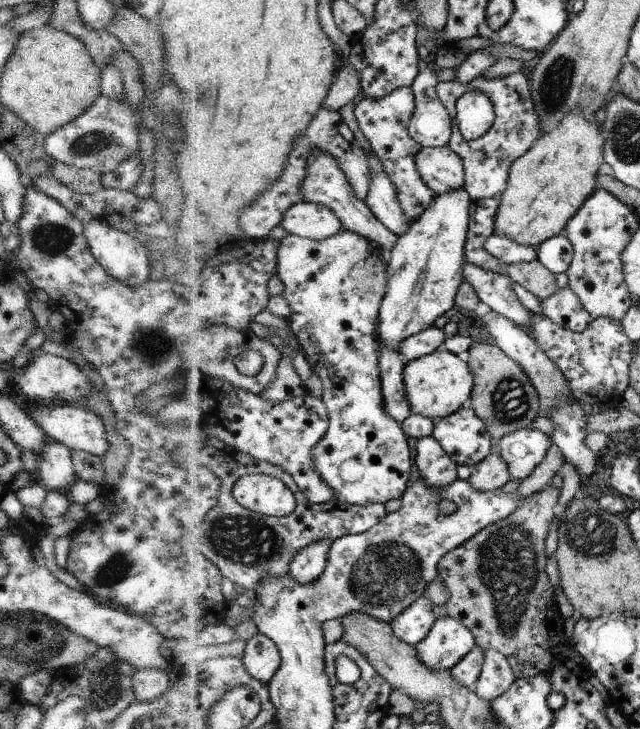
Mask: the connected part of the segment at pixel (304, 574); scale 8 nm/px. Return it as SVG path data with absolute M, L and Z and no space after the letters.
M332 538L318 540L299 552L291 564L291 574L300 584L312 584L322 578L330 560L330 552L334 546Z

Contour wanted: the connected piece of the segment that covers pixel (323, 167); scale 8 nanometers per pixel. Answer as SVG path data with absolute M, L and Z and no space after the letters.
M316 148L314 154L310 154L308 160L308 178L304 180L302 186L302 196L306 201L318 202L324 204L328 208L334 208L334 212L338 214L338 218L342 218L342 224L345 229L358 232L362 236L371 239L376 245L382 247L382 252L386 255L387 261L392 258L394 248L400 242L400 235L397 235L388 225L376 216L370 205L364 200L360 200L356 190L352 188L346 172L340 168L340 162L336 160L336 156L328 154L322 148Z

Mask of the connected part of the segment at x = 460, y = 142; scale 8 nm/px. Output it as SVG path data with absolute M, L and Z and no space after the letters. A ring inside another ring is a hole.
M516 72L502 78L486 80L482 76L462 84L457 78L450 82L439 81L436 92L440 102L446 107L453 126L448 148L453 149L462 159L463 167L466 169L466 188L474 202L478 199L487 199L500 196L507 190L510 180L510 170L515 160L526 155L535 141L542 135L540 132L540 117L535 109L535 101L530 90L530 82L522 72ZM471 88L479 88L491 97L495 109L495 119L492 128L476 140L467 141L459 131L456 123L456 107L459 98Z

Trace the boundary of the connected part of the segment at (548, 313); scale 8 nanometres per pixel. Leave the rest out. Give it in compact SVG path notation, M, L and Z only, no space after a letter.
M570 286L557 288L556 292L540 301L542 314L572 332L582 332L593 317L583 306L583 301Z

